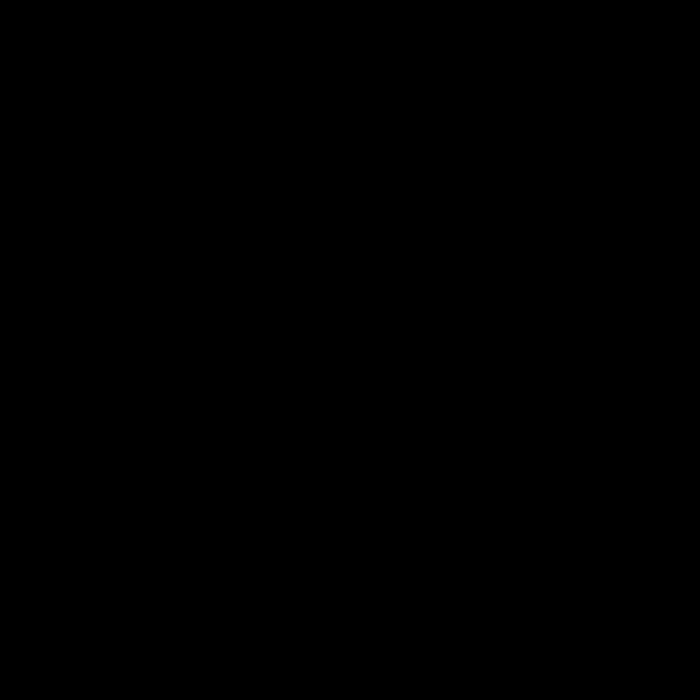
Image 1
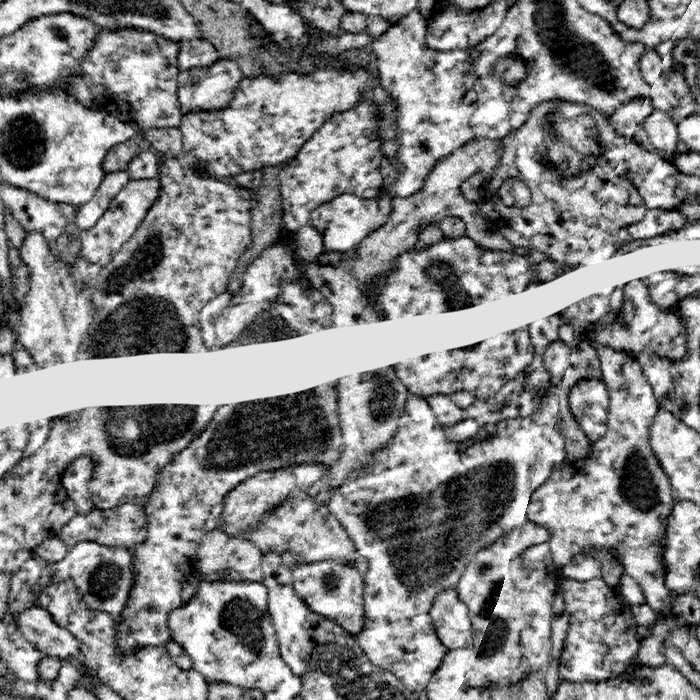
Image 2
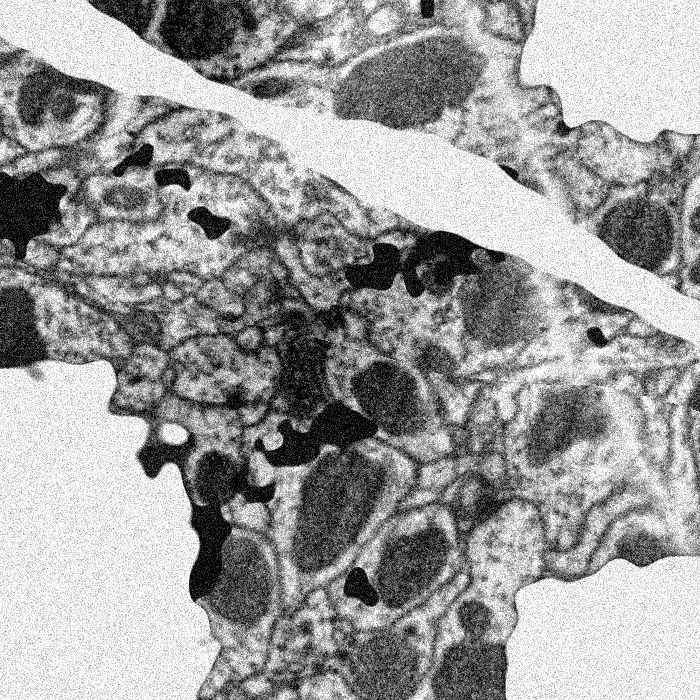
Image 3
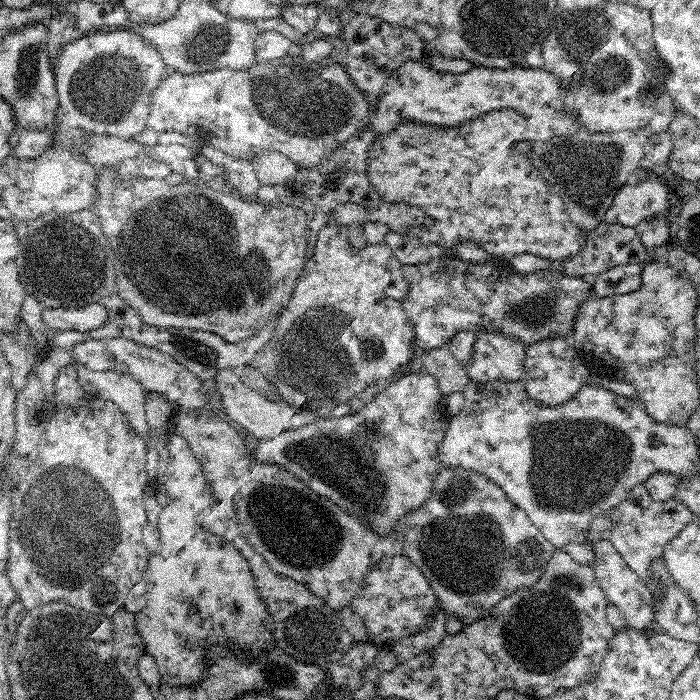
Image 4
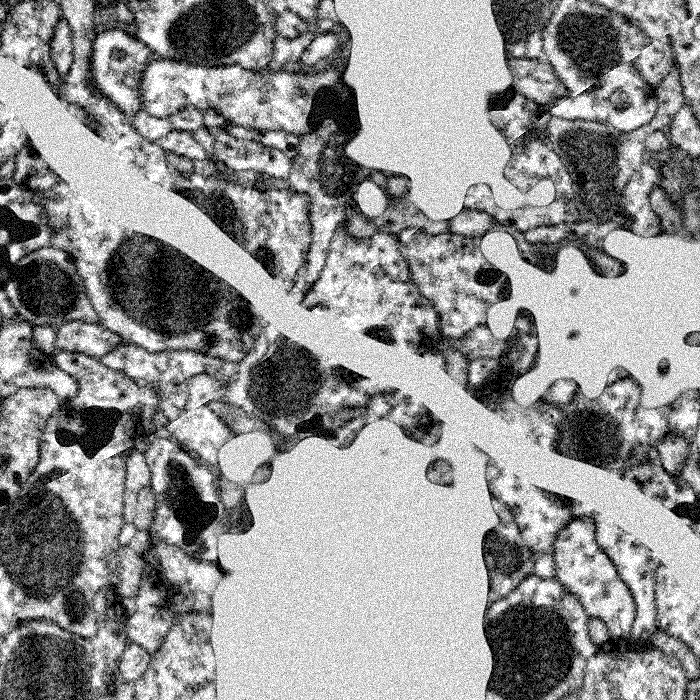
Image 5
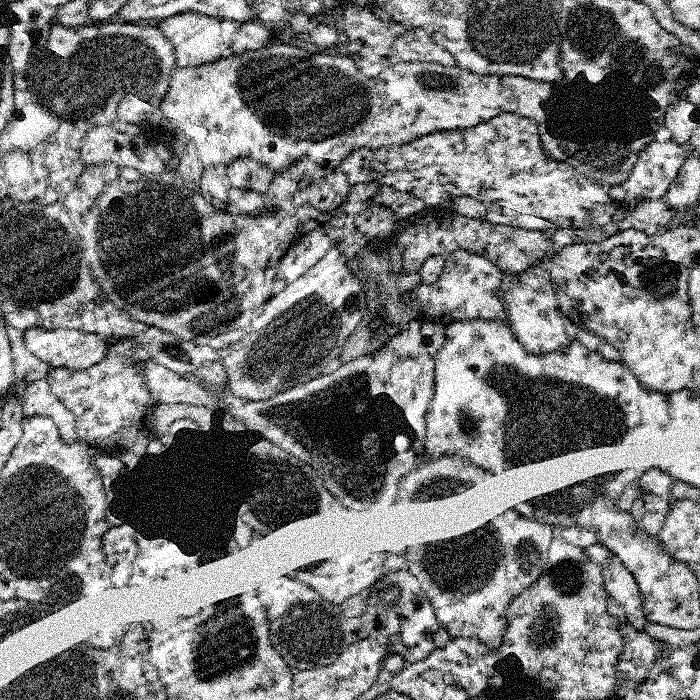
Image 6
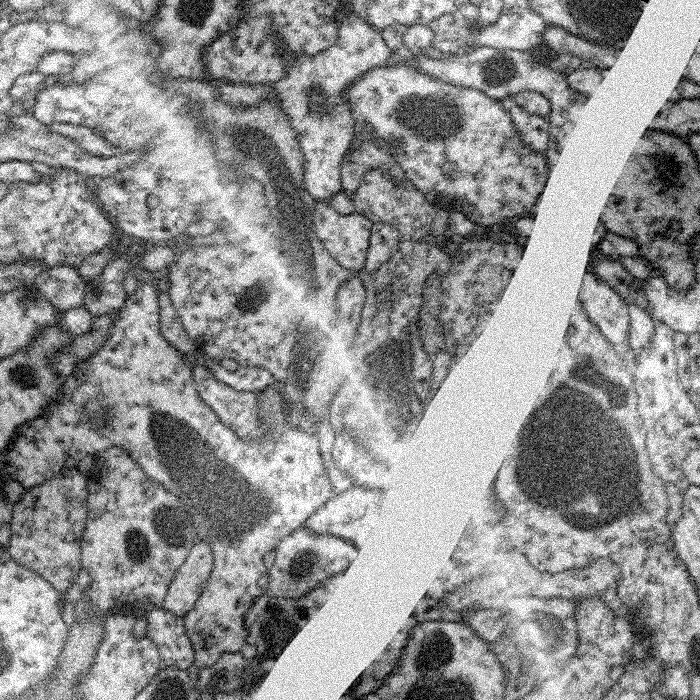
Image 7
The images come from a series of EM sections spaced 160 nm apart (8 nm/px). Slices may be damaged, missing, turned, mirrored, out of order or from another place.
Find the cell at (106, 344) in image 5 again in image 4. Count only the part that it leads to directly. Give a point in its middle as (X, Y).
(94, 316)

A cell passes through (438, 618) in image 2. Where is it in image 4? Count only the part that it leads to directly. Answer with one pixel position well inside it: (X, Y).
(380, 464)

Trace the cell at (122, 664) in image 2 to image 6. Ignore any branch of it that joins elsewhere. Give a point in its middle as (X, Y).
(42, 529)

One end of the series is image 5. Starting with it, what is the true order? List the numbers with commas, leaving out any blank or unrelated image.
5, 4, 6, 3, 7, 2

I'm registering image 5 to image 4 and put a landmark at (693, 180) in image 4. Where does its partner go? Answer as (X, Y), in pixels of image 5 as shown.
(699, 167)

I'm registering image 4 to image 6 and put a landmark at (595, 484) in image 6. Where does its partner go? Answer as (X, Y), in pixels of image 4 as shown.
(598, 492)

